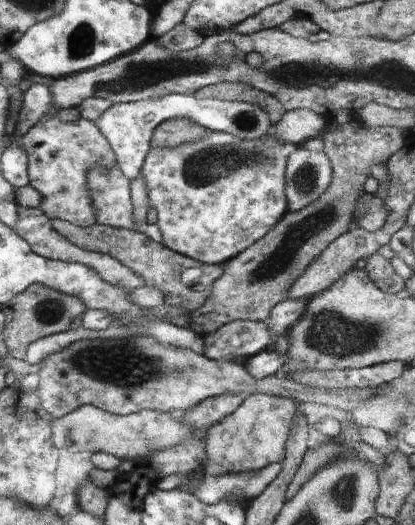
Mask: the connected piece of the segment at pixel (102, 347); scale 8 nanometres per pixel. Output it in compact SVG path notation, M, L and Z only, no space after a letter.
M149 332L127 338L79 340L43 361L47 366L37 373L37 394L47 414L54 418L68 416L84 405L92 405L114 415L131 415L147 410L171 414L189 411L204 399L215 396L237 394L244 398L256 393L290 397L298 403L326 404L351 414L352 410L367 405L377 392L381 392L381 388L309 388L289 380L283 369L275 375L255 380L244 364L219 363L191 350L167 348Z

